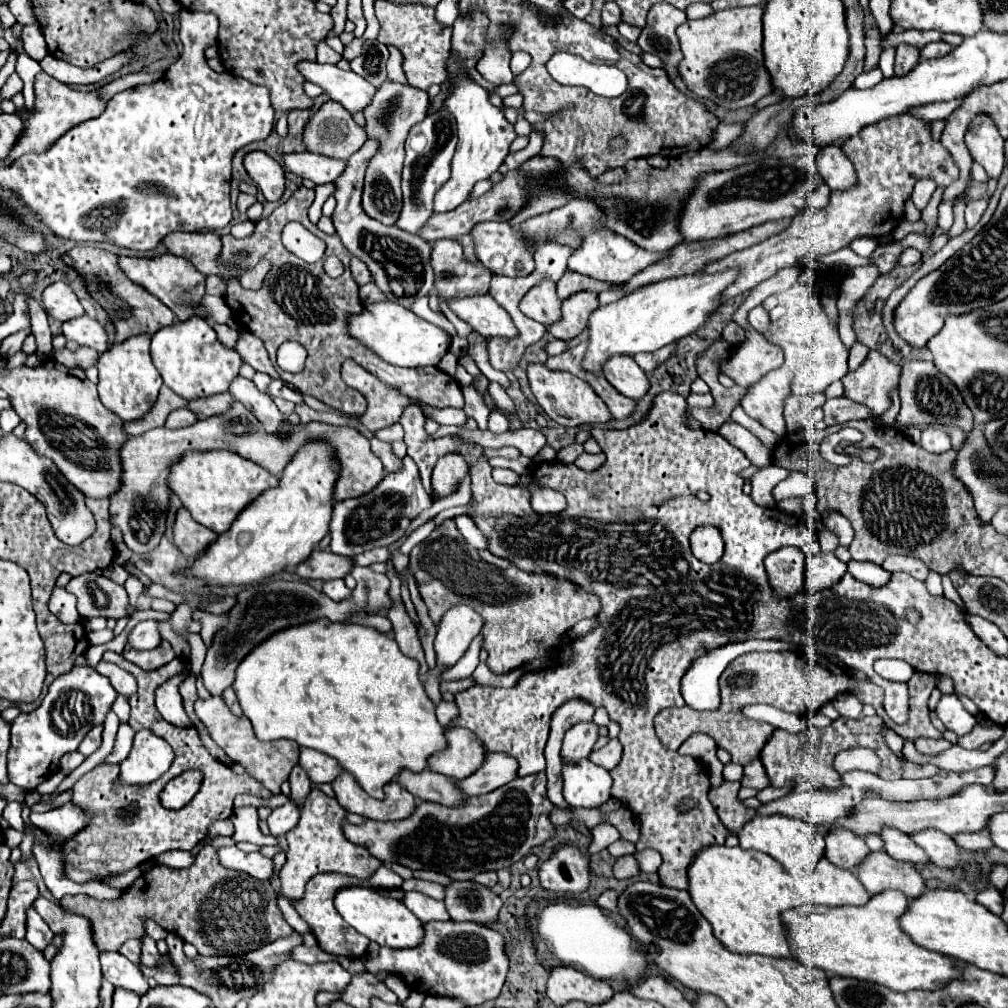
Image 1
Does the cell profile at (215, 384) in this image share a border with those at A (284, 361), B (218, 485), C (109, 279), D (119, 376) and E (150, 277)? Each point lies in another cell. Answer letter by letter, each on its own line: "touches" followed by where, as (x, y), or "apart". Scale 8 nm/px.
A: apart
B: apart
C: touches (164, 325)
D: touches (152, 362)
E: touches (185, 319)

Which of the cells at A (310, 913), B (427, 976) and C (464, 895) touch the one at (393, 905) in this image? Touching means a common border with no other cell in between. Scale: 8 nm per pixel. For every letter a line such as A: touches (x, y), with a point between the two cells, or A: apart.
A: touches (340, 913)
B: touches (409, 947)
C: apart

